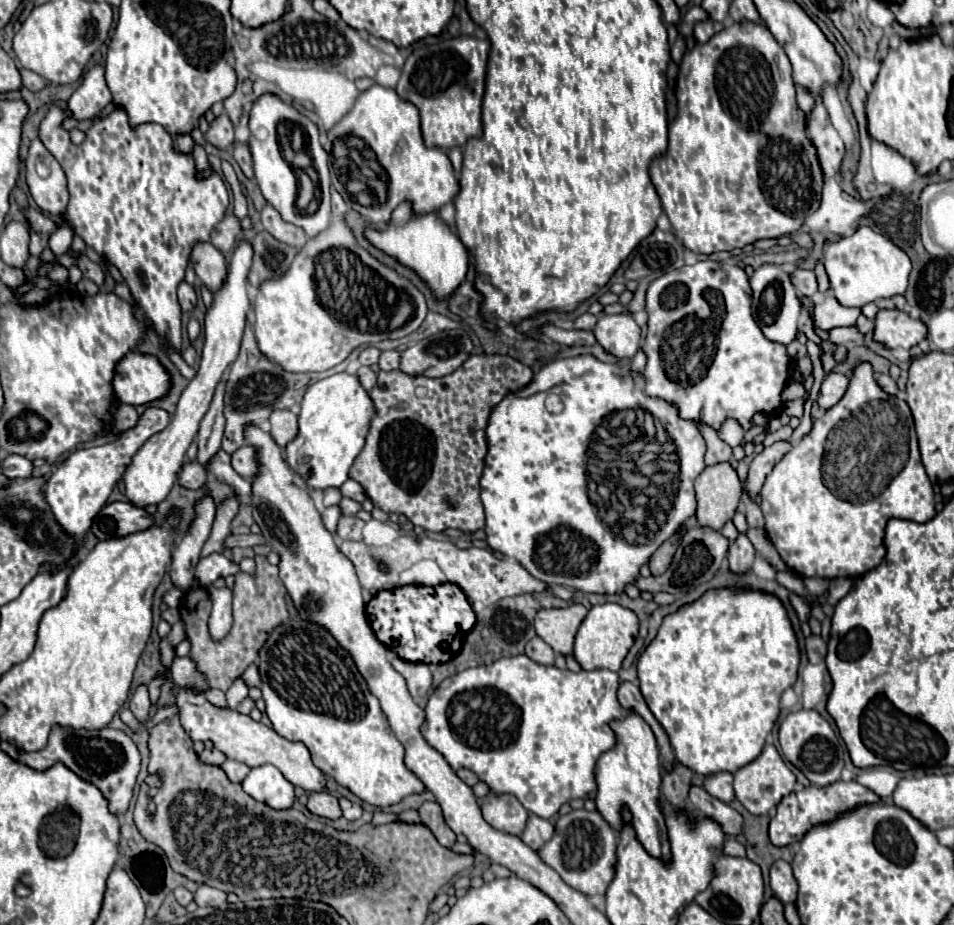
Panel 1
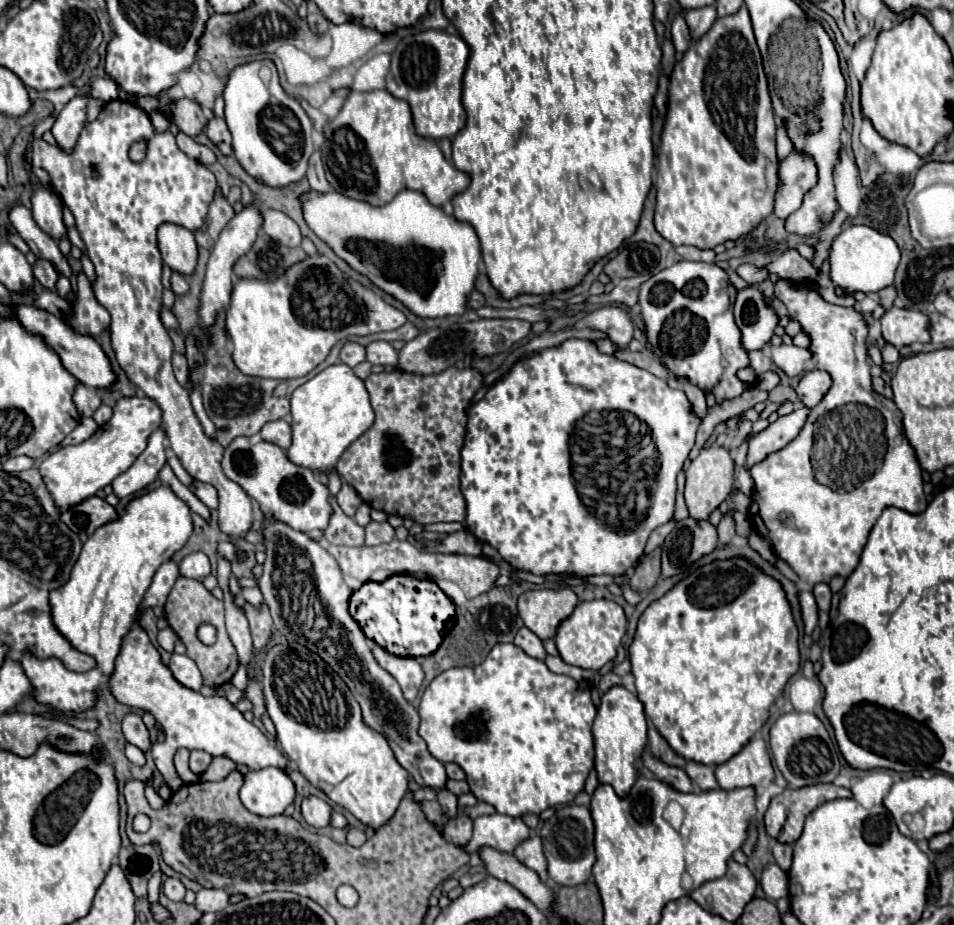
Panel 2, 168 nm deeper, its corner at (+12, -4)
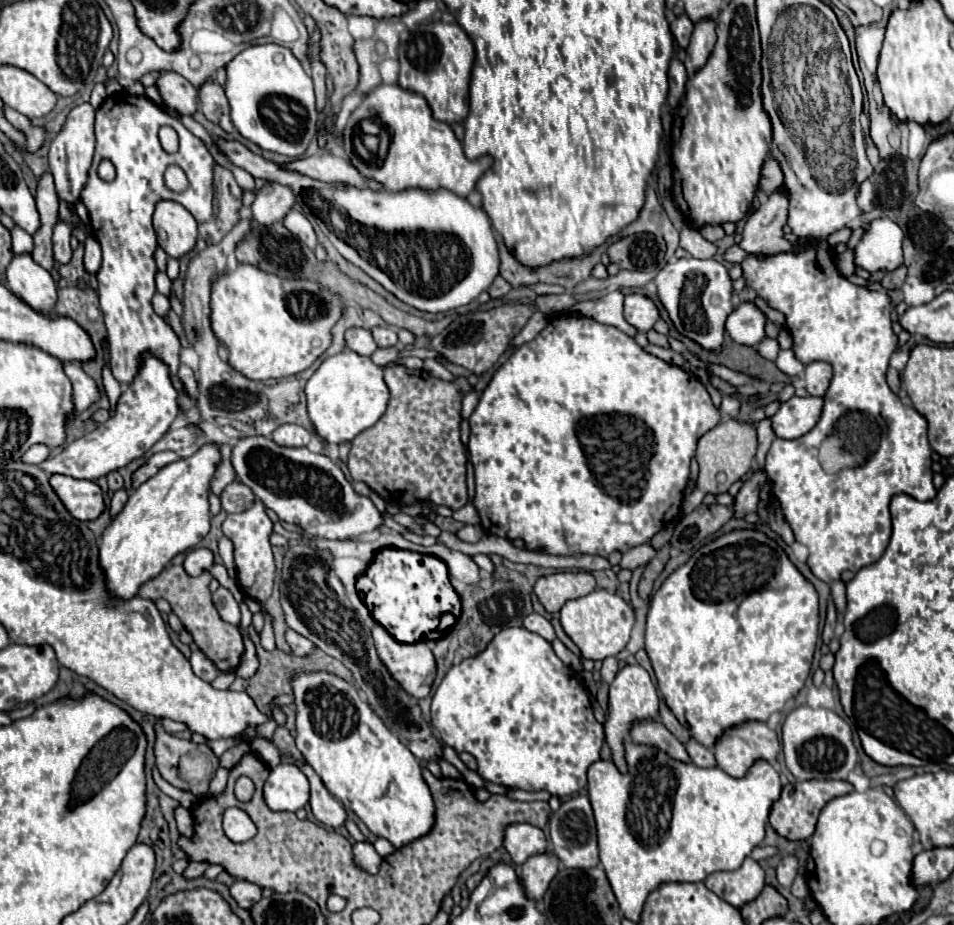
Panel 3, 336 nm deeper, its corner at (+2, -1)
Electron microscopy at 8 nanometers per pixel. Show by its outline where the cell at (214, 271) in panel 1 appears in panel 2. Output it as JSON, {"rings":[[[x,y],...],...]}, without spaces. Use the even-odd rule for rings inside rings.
{"rings":[[[160,224],[158,228],[158,250],[162,260],[172,270],[188,276],[196,268],[198,248],[194,234],[178,224]]]}

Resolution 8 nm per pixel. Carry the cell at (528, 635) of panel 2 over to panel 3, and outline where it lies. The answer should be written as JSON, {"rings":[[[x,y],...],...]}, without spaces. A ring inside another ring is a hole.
{"rings":[[[532,613],[530,617],[526,617],[524,627],[526,627],[528,631],[532,631],[532,633],[536,633],[536,635],[544,637],[548,643],[552,643],[552,641],[556,639],[556,633],[554,633],[552,623],[550,623],[546,617],[538,615],[538,613]]]}

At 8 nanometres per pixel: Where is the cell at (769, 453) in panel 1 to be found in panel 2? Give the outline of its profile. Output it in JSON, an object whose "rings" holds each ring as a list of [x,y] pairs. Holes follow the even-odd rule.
{"rings":[[[802,406],[802,408],[798,408],[786,416],[780,416],[766,430],[752,436],[750,448],[748,448],[748,468],[758,464],[760,460],[764,460],[768,454],[782,450],[788,442],[792,442],[800,434],[808,412],[810,410]]]}

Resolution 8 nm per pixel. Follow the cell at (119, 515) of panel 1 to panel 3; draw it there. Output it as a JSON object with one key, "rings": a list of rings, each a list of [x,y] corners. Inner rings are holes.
{"rings":[[[52,475],[50,485],[62,499],[64,507],[78,521],[92,521],[106,509],[102,489],[94,481],[78,481],[66,475]]]}

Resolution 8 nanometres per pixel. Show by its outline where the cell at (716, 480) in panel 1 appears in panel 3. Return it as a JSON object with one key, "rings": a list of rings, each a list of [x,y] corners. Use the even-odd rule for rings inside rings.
{"rings":[[[730,419],[726,423],[716,425],[710,433],[706,433],[698,441],[698,451],[696,451],[696,459],[698,459],[698,465],[700,465],[696,489],[688,497],[684,497],[682,511],[684,513],[692,513],[698,505],[702,505],[704,497],[710,495],[710,493],[712,495],[726,493],[732,483],[742,479],[746,475],[746,471],[750,471],[752,461],[754,461],[754,453],[756,453],[756,429],[752,425],[740,423],[736,419]],[[720,473],[726,475],[724,483],[718,483],[718,479],[716,479]]]}

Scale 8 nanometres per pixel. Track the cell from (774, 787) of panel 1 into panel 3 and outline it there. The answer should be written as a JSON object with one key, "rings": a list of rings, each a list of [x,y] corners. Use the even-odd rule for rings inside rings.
{"rings":[[[748,721],[740,727],[730,729],[716,745],[714,755],[718,767],[730,777],[744,777],[756,761],[774,763],[780,751],[778,737],[766,723]]]}

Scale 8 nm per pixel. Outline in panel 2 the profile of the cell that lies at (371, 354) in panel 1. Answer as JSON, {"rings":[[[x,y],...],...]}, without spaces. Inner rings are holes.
{"rings":[[[346,342],[344,346],[342,346],[342,350],[340,350],[340,360],[344,362],[344,364],[348,364],[348,366],[356,366],[356,364],[360,364],[362,360],[366,358],[366,350],[364,350],[364,346],[360,346],[358,342]]]}

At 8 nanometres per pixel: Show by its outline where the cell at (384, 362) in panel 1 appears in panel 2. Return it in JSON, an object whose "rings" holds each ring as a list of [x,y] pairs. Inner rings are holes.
{"rings":[[[370,342],[366,346],[366,360],[380,366],[392,366],[398,368],[398,352],[392,348],[390,342]]]}

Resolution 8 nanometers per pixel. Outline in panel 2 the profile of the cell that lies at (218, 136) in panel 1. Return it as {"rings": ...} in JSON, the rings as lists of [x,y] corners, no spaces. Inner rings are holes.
{"rings":[[[180,98],[168,106],[168,116],[170,120],[188,136],[196,136],[204,126],[206,126],[206,116],[198,102]]]}

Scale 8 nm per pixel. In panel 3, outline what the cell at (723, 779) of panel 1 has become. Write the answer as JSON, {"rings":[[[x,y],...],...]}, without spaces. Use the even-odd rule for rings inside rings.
{"rings":[[[690,739],[688,745],[686,745],[686,751],[688,751],[688,755],[690,755],[690,759],[692,759],[694,765],[698,765],[698,767],[716,767],[714,753],[708,747],[700,745],[698,741]]]}

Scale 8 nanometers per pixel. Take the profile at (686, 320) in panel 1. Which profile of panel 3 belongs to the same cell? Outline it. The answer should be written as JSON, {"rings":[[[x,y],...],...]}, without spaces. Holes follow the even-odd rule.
{"rings":[[[684,257],[668,263],[654,279],[658,299],[664,305],[674,329],[704,347],[706,351],[720,353],[724,345],[724,325],[728,315],[736,309],[732,303],[732,279],[728,269],[716,259]]]}

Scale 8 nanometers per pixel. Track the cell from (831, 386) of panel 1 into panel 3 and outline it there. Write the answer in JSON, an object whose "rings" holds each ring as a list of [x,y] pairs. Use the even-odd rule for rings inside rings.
{"rings":[[[814,361],[806,365],[806,391],[814,397],[824,397],[832,381],[832,365],[824,361]]]}

